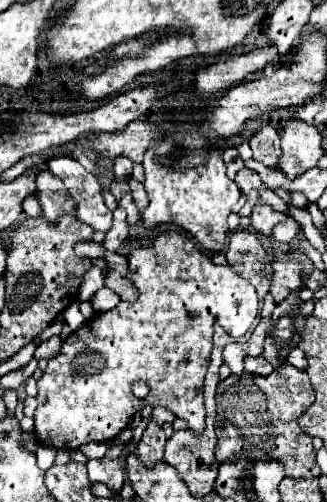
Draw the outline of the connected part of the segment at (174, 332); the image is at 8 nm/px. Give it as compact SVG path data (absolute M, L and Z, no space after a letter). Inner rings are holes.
M164 233L164 235L160 235L160 237L156 237L156 239L150 239L150 245L142 245L142 247L134 249L132 255L130 255L128 279L136 285L136 289L138 289L138 299L132 301L132 303L130 303L130 301L120 301L120 305L118 305L116 309L106 311L106 313L100 313L96 319L88 321L84 327L80 327L80 329L74 331L70 337L66 337L64 343L62 343L62 349L60 349L58 357L54 357L54 359L48 361L48 367L44 369L44 375L38 379L38 395L36 395L38 407L36 407L36 413L34 413L34 433L36 433L36 437L38 437L38 441L40 441L42 445L48 445L48 447L54 447L54 449L70 449L70 451L74 451L74 449L78 449L80 445L90 443L90 441L108 443L108 441L116 439L116 437L120 435L120 431L124 431L124 429L130 425L132 415L134 415L136 411L140 411L140 409L144 409L144 407L148 407L148 405L150 405L150 407L158 407L158 405L160 405L160 407L166 407L166 409L174 411L176 417L184 419L184 421L190 425L190 429L196 431L196 433L200 433L200 431L204 429L204 417L206 417L206 415L204 415L204 397L202 397L202 391L204 391L204 375L206 375L206 369L208 369L208 365L210 365L214 323L218 321L232 337L242 337L242 335L250 329L252 321L254 321L256 315L258 315L258 295L256 295L254 287L252 287L248 281L244 281L244 279L242 279L234 269L230 269L228 265L226 265L226 267L214 265L212 259L210 259L210 255L208 255L194 239L190 239L190 237L182 235L182 233ZM134 381L146 381L146 383L152 387L152 391L150 391L150 395L148 395L146 399L136 399L136 397L132 395L132 383L134 383Z

